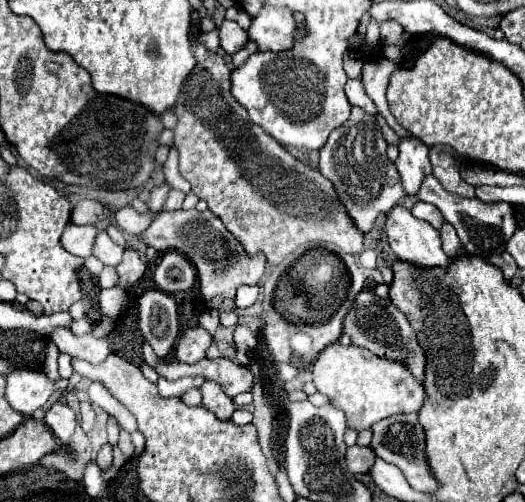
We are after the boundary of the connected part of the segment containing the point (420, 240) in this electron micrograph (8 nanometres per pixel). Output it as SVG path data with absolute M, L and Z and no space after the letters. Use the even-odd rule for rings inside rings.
M394 205L386 213L386 235L400 261L420 267L446 267L450 263L442 251L440 233L430 223L416 219L404 205Z

